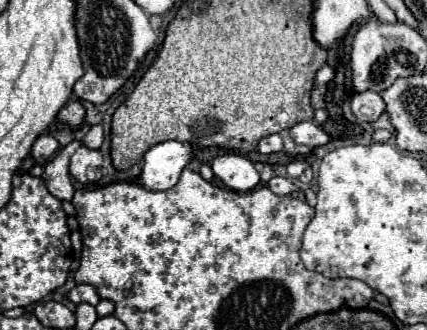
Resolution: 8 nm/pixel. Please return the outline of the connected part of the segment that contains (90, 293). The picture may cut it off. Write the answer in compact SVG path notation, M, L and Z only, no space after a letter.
M81 283L81 285L75 285L71 291L69 291L69 295L67 295L75 305L79 305L81 301L87 301L87 303L91 303L91 305L97 305L99 301L101 301L101 297L99 297L99 293L97 293L97 289L93 287L93 285L87 285L87 283Z

